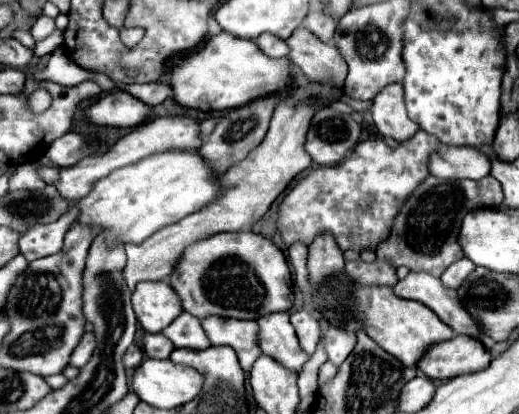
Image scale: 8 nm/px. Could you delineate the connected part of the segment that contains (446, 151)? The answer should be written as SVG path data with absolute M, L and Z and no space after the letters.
M441 146L431 156L431 174L437 178L481 180L491 172L487 154L471 146Z

